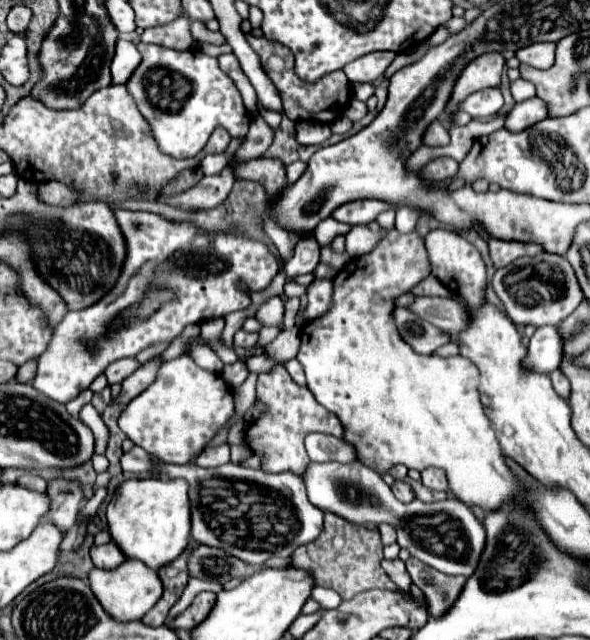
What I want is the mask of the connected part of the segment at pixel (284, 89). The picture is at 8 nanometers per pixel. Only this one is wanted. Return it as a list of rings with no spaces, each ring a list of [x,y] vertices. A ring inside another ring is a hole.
[[[250,32],[244,34],[248,44],[254,48],[254,52],[260,56],[262,60],[262,68],[264,72],[270,76],[270,80],[274,82],[274,86],[278,88],[280,96],[282,96],[282,104],[284,104],[284,114],[290,118],[290,120],[318,120],[318,122],[334,122],[336,118],[340,118],[350,102],[350,96],[352,96],[352,90],[350,90],[350,80],[346,80],[346,74],[342,70],[338,72],[330,72],[330,76],[324,76],[320,78],[318,82],[314,84],[306,84],[306,80],[298,80],[296,72],[294,72],[294,54],[290,52],[290,48],[278,44],[278,42],[272,42],[268,38],[256,38],[252,36]],[[272,56],[280,56],[284,60],[284,68],[282,70],[272,70],[268,66],[268,60]]]

